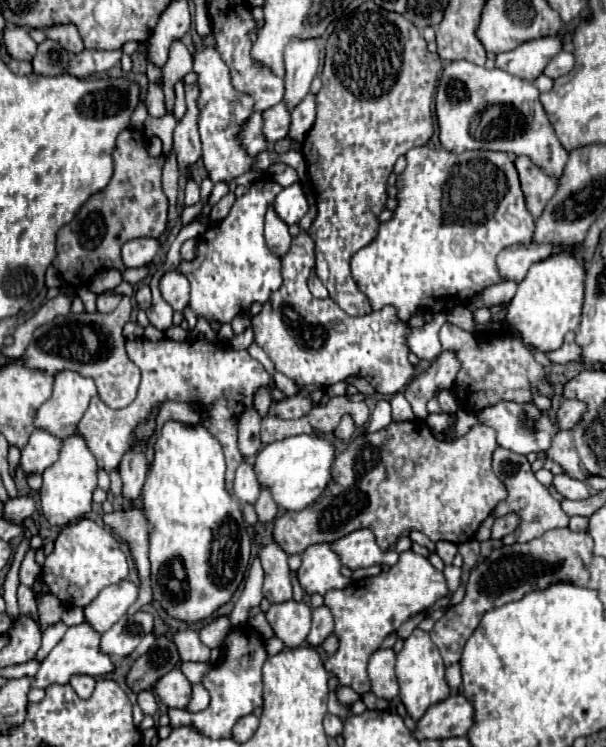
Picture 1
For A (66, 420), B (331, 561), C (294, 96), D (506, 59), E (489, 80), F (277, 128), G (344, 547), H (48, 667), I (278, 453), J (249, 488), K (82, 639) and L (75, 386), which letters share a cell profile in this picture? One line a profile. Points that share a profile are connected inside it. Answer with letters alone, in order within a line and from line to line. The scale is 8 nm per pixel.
A L
B
C
D
E
F
G
H K
I
J

